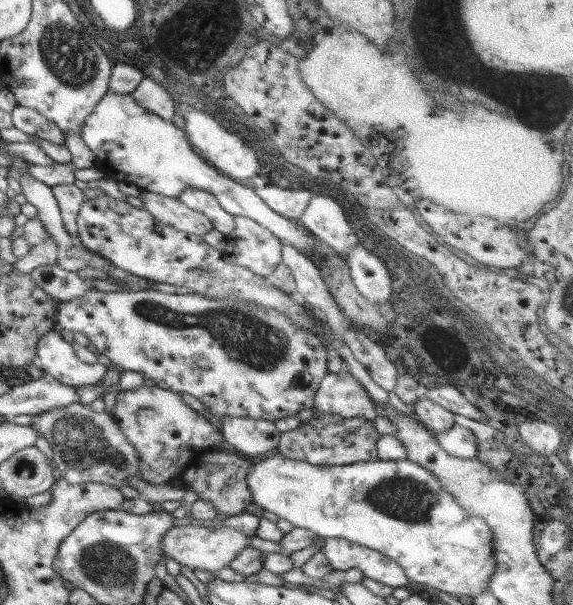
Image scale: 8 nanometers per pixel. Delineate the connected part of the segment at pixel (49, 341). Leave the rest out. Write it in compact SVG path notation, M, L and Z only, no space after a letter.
M57 328L47 332L39 340L36 346L36 364L39 368L47 372L47 374L51 374L54 379L74 387L99 384L107 370L107 364L103 360L97 365L91 365L81 361L77 357L73 347L71 347L71 344L67 343L58 333Z

